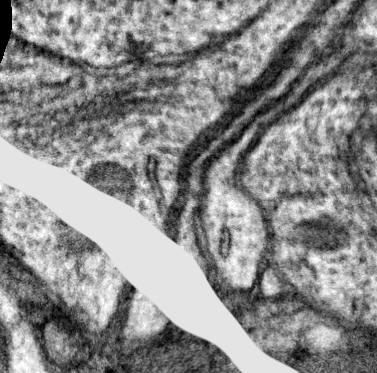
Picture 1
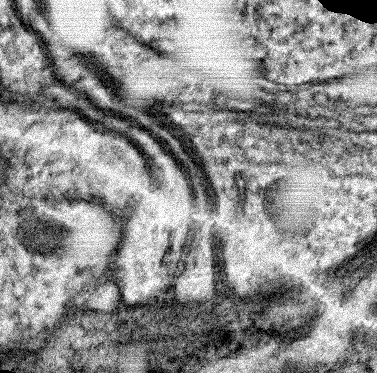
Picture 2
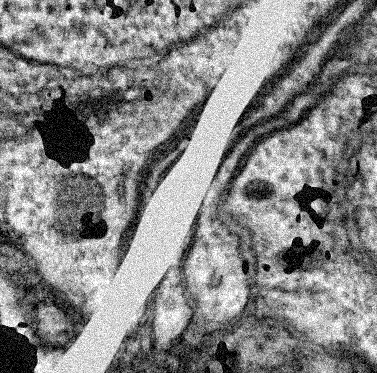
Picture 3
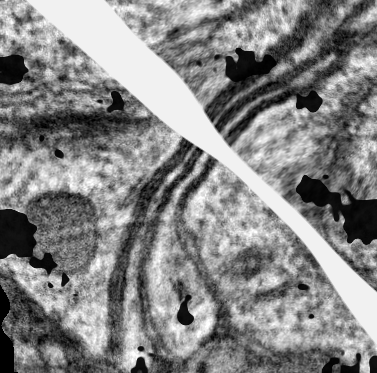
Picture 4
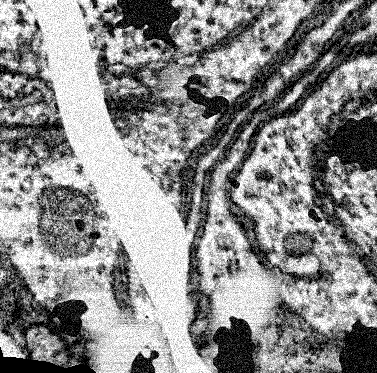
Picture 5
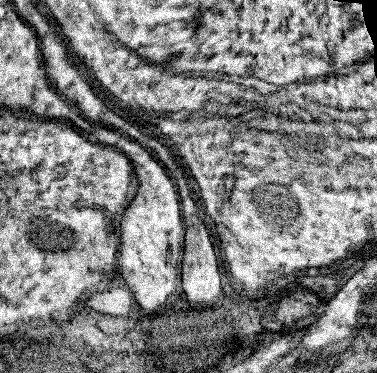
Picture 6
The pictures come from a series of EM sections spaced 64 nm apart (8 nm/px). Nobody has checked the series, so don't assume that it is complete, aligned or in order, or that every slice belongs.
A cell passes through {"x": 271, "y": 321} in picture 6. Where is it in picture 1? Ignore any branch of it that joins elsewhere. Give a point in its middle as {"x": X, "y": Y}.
{"x": 63, "y": 351}

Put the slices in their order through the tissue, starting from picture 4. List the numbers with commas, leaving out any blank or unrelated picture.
4, 5, 3, 1, 2, 6

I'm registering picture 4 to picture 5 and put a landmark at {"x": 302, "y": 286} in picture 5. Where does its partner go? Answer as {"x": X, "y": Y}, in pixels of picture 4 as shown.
{"x": 262, "y": 301}

